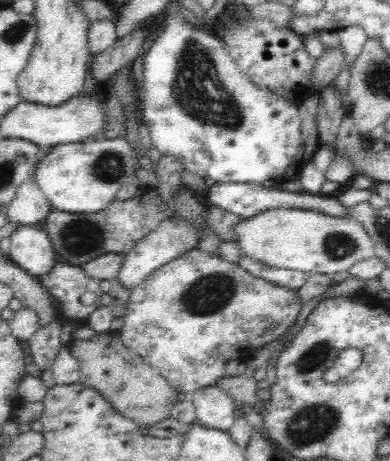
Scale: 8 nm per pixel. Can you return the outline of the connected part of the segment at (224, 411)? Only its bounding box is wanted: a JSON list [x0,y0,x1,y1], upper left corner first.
[189,385,237,431]

